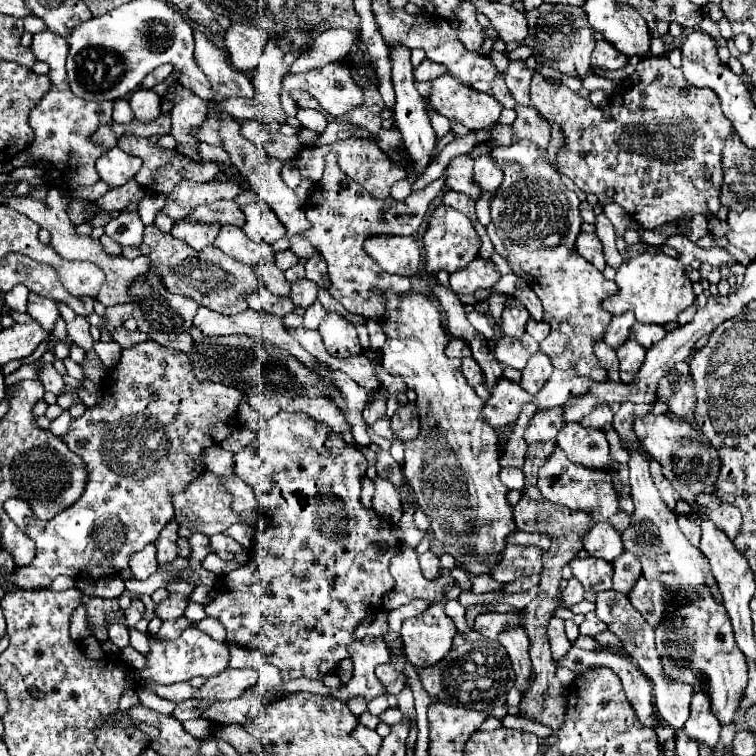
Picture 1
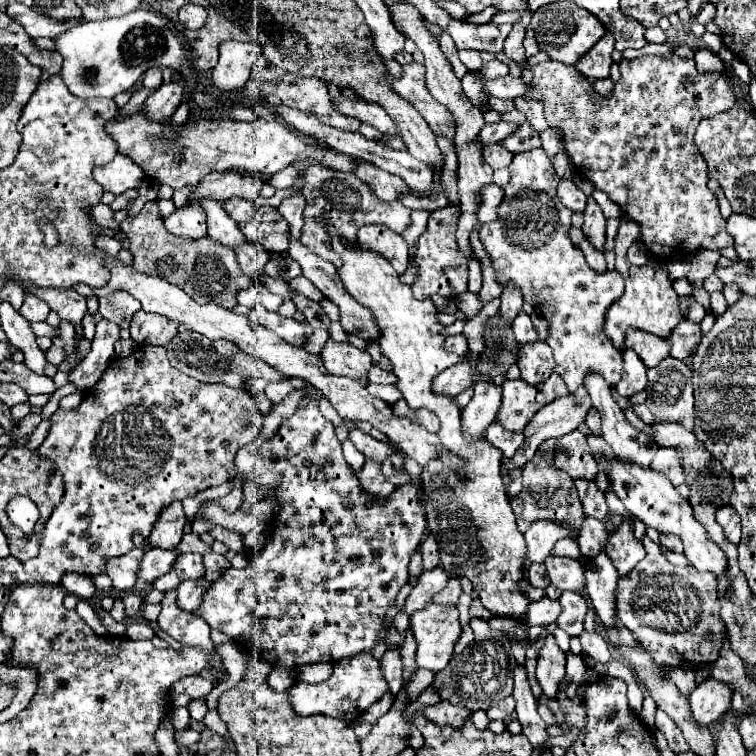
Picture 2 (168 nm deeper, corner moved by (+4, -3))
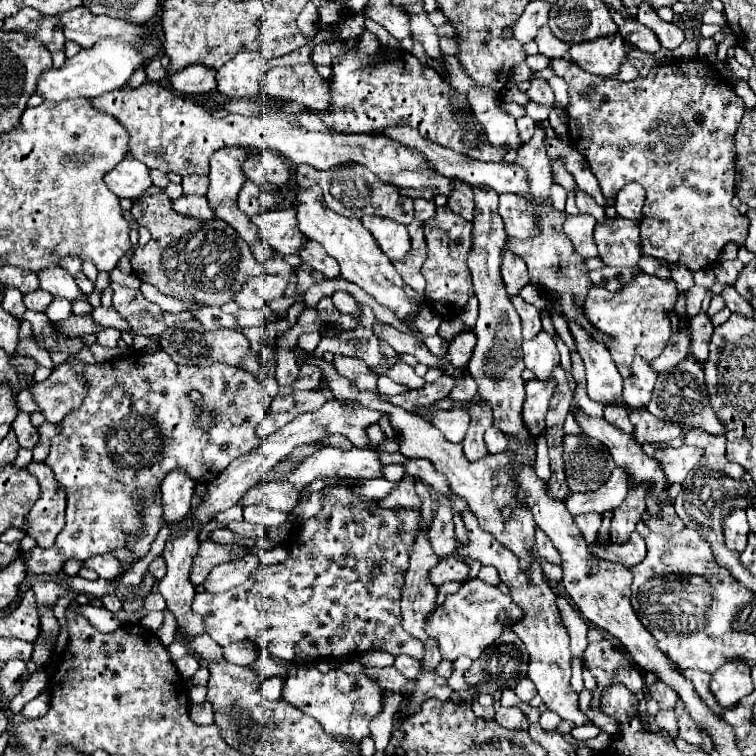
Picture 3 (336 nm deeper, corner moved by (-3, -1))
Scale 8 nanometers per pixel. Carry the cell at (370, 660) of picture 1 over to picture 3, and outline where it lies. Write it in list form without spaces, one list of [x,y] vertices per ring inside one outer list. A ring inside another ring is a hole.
[[[294,665],[284,681],[282,699],[302,713],[320,721],[326,733],[340,737],[340,741],[356,743],[370,737],[368,723],[382,709],[382,689],[366,675],[348,675],[344,671],[330,671],[322,675],[314,665]]]

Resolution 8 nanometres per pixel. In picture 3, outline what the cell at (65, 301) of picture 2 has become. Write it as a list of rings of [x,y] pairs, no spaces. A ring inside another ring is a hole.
[[[58,265],[42,269],[38,273],[38,277],[40,277],[40,287],[44,291],[52,293],[54,297],[66,297],[66,299],[74,301],[74,299],[78,299],[82,295],[82,291],[78,289],[74,277],[66,269],[62,269]]]

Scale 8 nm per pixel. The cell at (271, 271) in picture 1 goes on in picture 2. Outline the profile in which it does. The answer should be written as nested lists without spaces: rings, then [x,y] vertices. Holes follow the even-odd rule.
[[[247,241],[245,247],[241,247],[241,251],[235,251],[235,253],[237,253],[237,261],[239,261],[243,273],[255,281],[261,281],[259,275],[263,273],[265,263],[271,259],[271,253],[251,241]]]

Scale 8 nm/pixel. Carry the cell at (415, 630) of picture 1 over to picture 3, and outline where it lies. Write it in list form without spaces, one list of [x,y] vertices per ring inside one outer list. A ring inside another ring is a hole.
[[[478,579],[466,581],[458,593],[448,595],[444,609],[438,609],[428,619],[428,633],[440,647],[440,653],[448,661],[456,661],[460,655],[478,659],[484,649],[488,649],[506,627],[512,627],[522,619],[520,607],[512,601],[510,595],[504,595],[498,587],[490,587]],[[506,611],[506,621],[500,621],[498,615]]]

